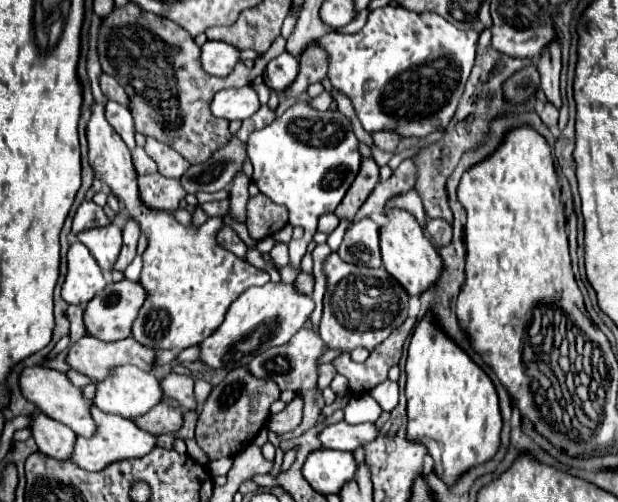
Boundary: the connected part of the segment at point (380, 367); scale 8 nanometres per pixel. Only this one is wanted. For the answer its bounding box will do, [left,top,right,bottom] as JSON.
[334,319,416,395]

